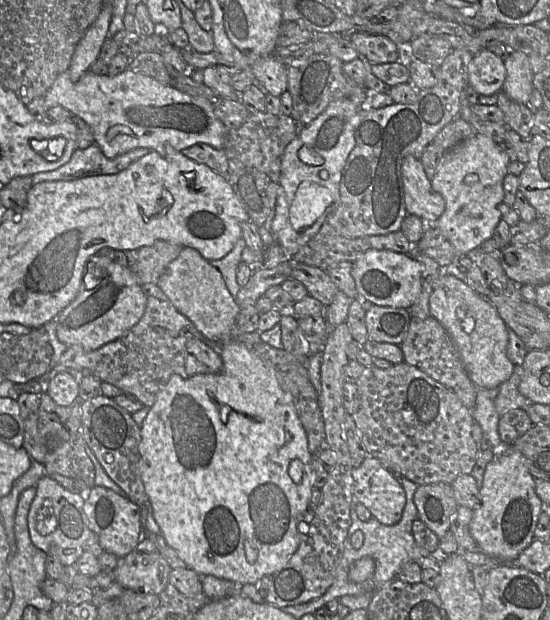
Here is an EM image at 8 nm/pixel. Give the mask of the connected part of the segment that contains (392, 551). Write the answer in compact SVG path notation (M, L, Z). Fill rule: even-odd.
M396 475L396 477L406 493L406 505L404 507L401 519L394 525L384 525L374 517L368 521L361 521L356 513L356 503L359 501L353 500L350 510L351 526L349 527L344 542L344 552L337 568L336 578L327 591L317 598L317 602L326 604L328 601L339 599L342 596L361 595L367 592L375 593L375 591L382 585L388 584L392 580L397 579L396 576L404 564L409 562L415 562L418 564L418 560L432 554L426 549L420 547L415 542L412 534L413 521L418 518L418 510L414 503L414 494L419 485L402 475ZM356 531L362 531L364 535L363 544L359 549L355 549L351 544L351 536ZM365 556L369 556L375 560L375 571L373 577L363 583L355 583L349 578L349 568L353 562Z

